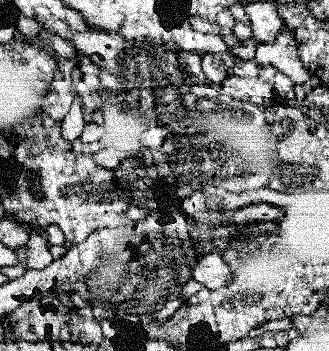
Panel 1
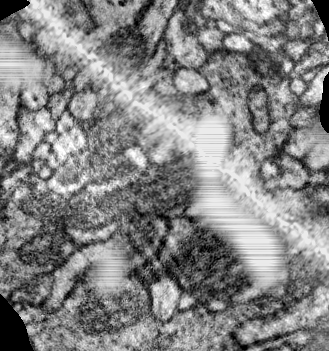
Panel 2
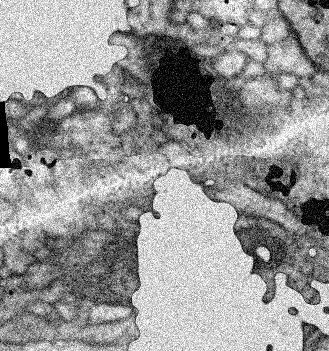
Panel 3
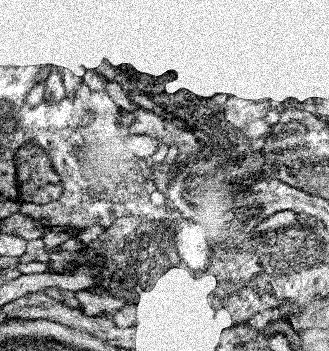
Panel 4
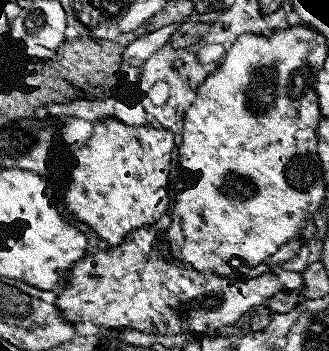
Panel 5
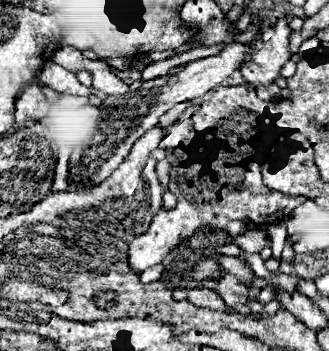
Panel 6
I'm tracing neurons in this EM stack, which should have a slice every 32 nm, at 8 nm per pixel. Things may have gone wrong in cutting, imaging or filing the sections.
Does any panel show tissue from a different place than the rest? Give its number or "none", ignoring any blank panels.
5

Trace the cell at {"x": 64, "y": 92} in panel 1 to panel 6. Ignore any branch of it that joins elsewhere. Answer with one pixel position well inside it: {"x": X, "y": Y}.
{"x": 263, "y": 69}

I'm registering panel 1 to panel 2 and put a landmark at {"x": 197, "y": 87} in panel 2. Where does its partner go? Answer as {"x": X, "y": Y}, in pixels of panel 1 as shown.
{"x": 71, "y": 133}

